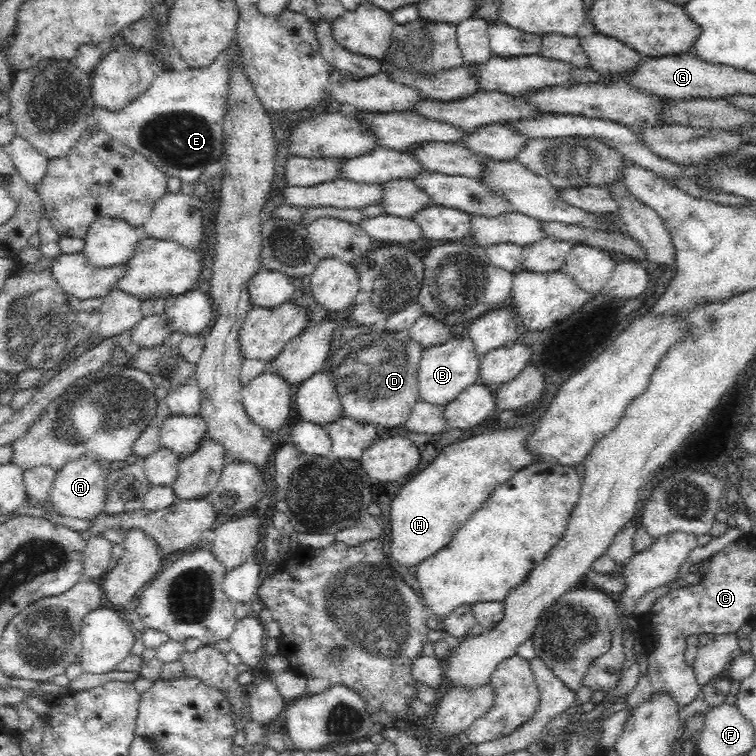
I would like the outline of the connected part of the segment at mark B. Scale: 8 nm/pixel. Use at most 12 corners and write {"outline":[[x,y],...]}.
{"outline":[[469,337],[423,350],[419,400],[442,408],[475,383]]}

